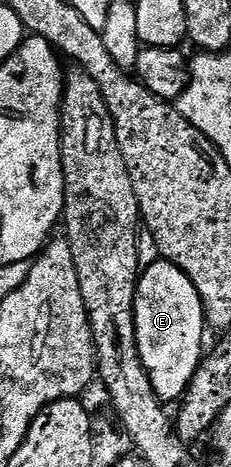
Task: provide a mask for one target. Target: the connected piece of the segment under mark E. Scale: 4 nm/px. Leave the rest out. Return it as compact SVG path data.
M159 258L139 275L134 319L137 348L153 390L164 404L179 401L204 357L204 328L208 323L199 290L178 265Z

